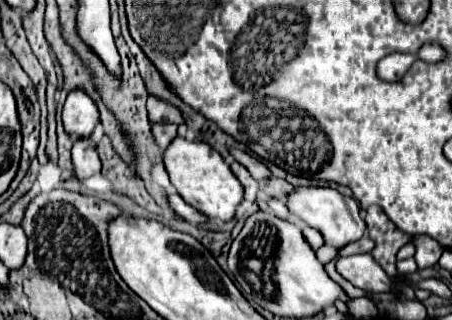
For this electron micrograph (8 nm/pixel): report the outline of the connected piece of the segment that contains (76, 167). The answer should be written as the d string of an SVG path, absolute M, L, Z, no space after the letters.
M79 138L73 144L71 150L71 160L73 160L73 172L77 180L85 180L97 172L101 172L101 162L97 156L97 150L89 146L87 138Z

